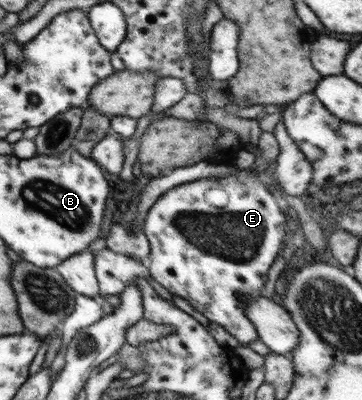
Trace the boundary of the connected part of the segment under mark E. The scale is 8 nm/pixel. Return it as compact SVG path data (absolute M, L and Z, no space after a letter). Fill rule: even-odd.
M234 165L234 170L231 173L228 173L228 175L224 175L223 177L214 177L213 179L198 179L197 181L189 181L185 182L184 184L178 185L177 187L171 188L170 191L166 191L157 201L151 206L151 209L147 212L146 218L144 219L144 225L143 225L143 230L144 234L147 236L147 239L149 240L150 243L150 255L149 255L149 269L150 269L150 275L155 279L155 281L158 281L161 283L165 289L168 289L173 295L183 297L189 301L192 306L203 313L209 321L213 323L217 323L221 325L221 327L224 327L231 333L233 337L237 338L237 341L240 345L247 345L248 343L251 343L252 341L255 341L258 339L257 335L257 330L255 329L255 326L251 323L251 320L246 316L246 311L244 311L244 305L252 299L256 299L256 297L259 297L263 293L263 287L265 285L265 281L267 281L267 271L269 271L269 267L273 265L273 261L275 261L275 258L277 257L277 253L279 253L279 250L282 249L283 245L283 238L285 237L285 230L286 230L286 223L285 223L285 214L283 214L282 209L279 208L278 204L278 198L275 197L273 192L271 192L269 186L266 184L266 181L264 179L264 175L257 175L257 174L252 174L251 169L253 166L249 168L239 168Z

